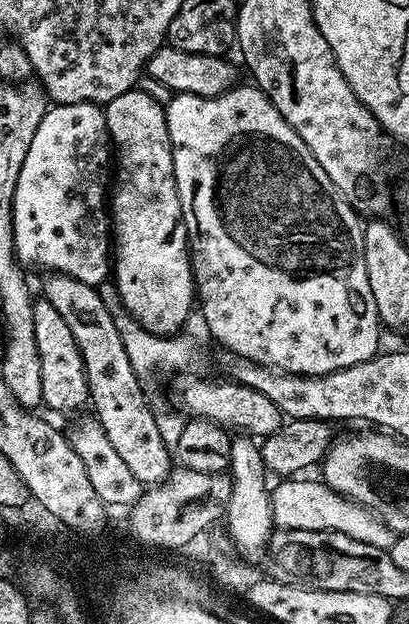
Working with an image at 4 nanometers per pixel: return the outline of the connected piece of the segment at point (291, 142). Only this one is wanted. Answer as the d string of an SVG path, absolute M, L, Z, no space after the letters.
M244 83L237 84L235 89L228 89L225 93L219 93L217 97L177 93L171 98L171 101L166 105L164 111L166 115L166 127L170 131L170 143L173 147L174 179L178 187L178 199L182 203L184 226L188 228L188 252L192 258L192 280L196 283L198 309L202 315L206 317L206 324L209 328L211 340L215 342L215 344L220 344L222 347L221 350L245 357L248 360L252 360L256 365L264 365L266 368L279 370L282 373L297 373L303 377L321 377L322 375L330 375L334 371L342 371L346 367L354 367L358 363L366 363L371 357L377 356L377 354L381 352L380 332L382 332L382 326L380 324L380 316L376 310L376 304L374 303L374 295L370 292L370 279L366 271L366 255L362 247L364 225L356 210L353 209L352 206L348 204L346 198L337 191L336 185L330 183L330 175L326 175L326 171L322 171L322 167L318 167L318 159L314 159L314 155L310 155L310 147L306 147L306 143L302 143L298 131L294 131L294 127L290 127L290 123L286 123L286 119L282 119L278 107L274 107L272 100L270 100L261 89L256 88L255 84L247 84L248 85L244 85Z

